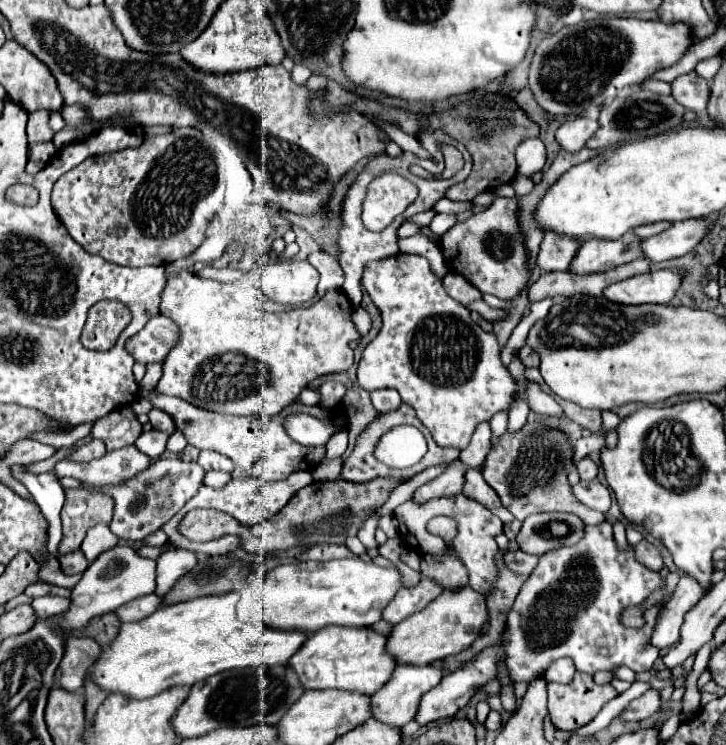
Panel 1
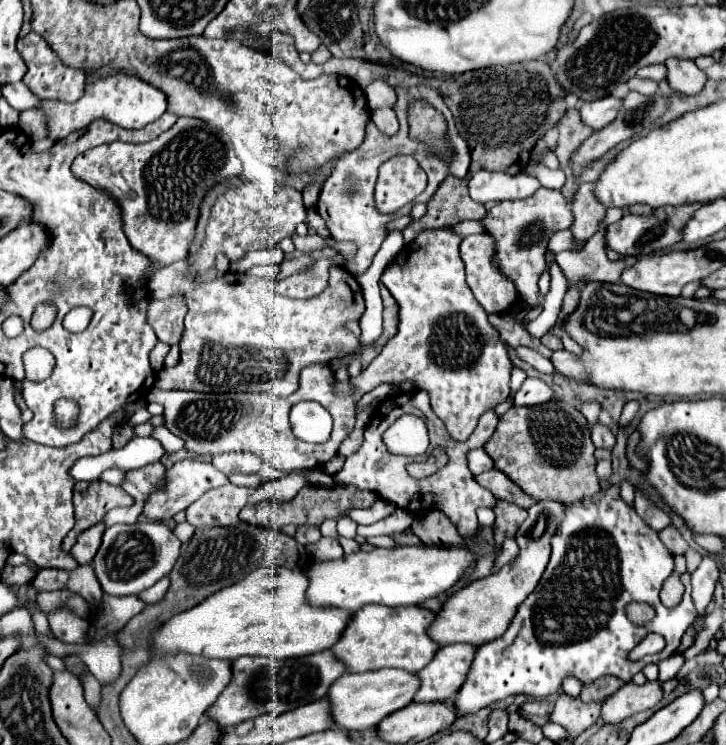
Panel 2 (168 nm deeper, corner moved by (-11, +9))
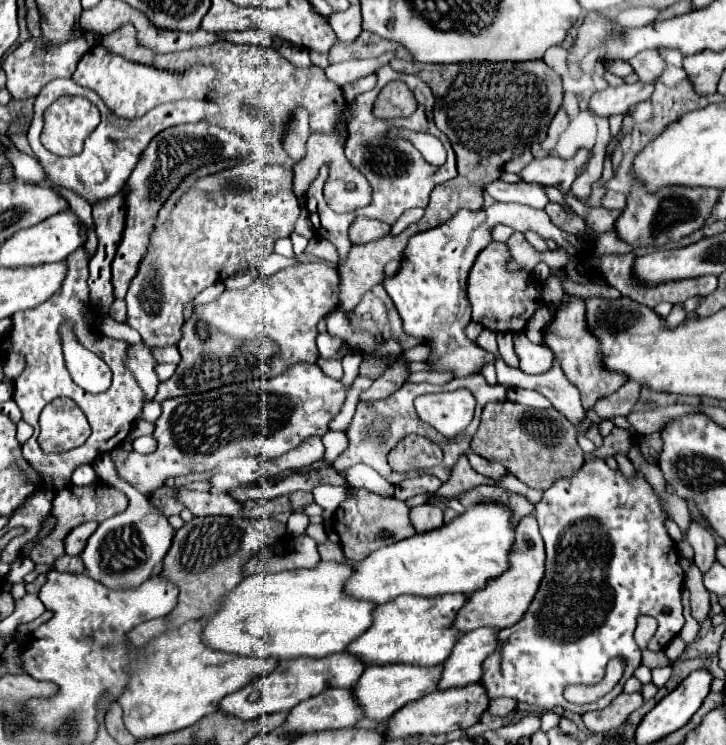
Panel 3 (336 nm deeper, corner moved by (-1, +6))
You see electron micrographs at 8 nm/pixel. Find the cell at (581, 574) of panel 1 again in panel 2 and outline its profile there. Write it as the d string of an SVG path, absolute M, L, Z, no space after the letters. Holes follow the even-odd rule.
M606 485L594 497L566 505L566 519L552 537L552 557L540 583L524 599L516 617L510 621L508 631L504 631L504 635L500 635L496 641L490 641L488 645L480 645L480 649L476 649L472 669L468 669L468 677L464 685L456 691L456 697L452 701L456 713L458 715L476 713L482 707L488 707L516 693L524 693L536 699L554 695L560 691L562 679L566 675L576 675L582 683L594 681L600 675L616 675L624 681L630 681L632 675L638 673L644 665L668 659L678 649L682 635L696 619L696 609L690 599L692 589L690 575L680 575L686 587L682 601L672 609L662 605L658 593L662 589L662 583L672 575L672 571L674 571L672 553L662 545L658 533L652 531L636 515L632 507L626 507L626 503L620 497L620 489L616 485ZM630 601L650 603L656 609L656 617L646 625L634 625L624 611L626 603ZM648 633L660 633L666 639L664 651L660 651L658 655L646 655L638 661L632 661L628 657L630 651Z

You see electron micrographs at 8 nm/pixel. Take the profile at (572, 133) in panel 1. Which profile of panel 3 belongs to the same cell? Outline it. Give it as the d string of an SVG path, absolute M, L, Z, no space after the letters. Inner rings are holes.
M636 82L636 84L622 84L622 86L608 86L606 90L594 92L590 98L590 110L600 116L612 114L626 114L626 110L642 100L648 100L654 92L654 84Z

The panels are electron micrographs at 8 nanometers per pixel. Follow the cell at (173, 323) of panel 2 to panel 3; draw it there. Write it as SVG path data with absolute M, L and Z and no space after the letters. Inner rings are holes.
M244 162L234 168L226 168L222 172L198 178L194 186L180 196L168 220L152 230L148 252L142 258L138 274L134 276L126 294L126 324L134 328L152 348L176 344L180 340L180 328L184 324L184 304L188 304L210 284L222 282L224 276L230 278L238 272L262 264L274 252L274 242L294 232L294 222L300 214L300 206L292 192L292 180L294 172L284 166L258 166L252 162Z

